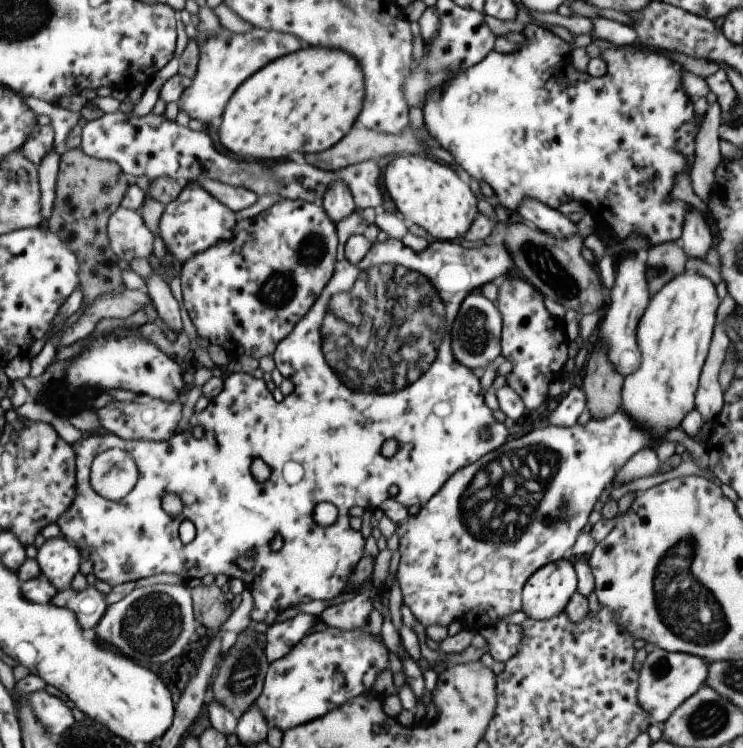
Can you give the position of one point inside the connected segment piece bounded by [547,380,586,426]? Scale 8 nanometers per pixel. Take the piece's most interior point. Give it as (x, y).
(572, 404)

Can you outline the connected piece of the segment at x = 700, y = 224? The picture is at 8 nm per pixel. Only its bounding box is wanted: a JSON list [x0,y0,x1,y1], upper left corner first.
[678,207,712,260]

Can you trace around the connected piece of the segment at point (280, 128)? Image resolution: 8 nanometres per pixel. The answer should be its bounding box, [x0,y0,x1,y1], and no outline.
[218,46,364,162]

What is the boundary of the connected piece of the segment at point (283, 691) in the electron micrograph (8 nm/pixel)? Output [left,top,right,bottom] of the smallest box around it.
[254,627,387,732]

